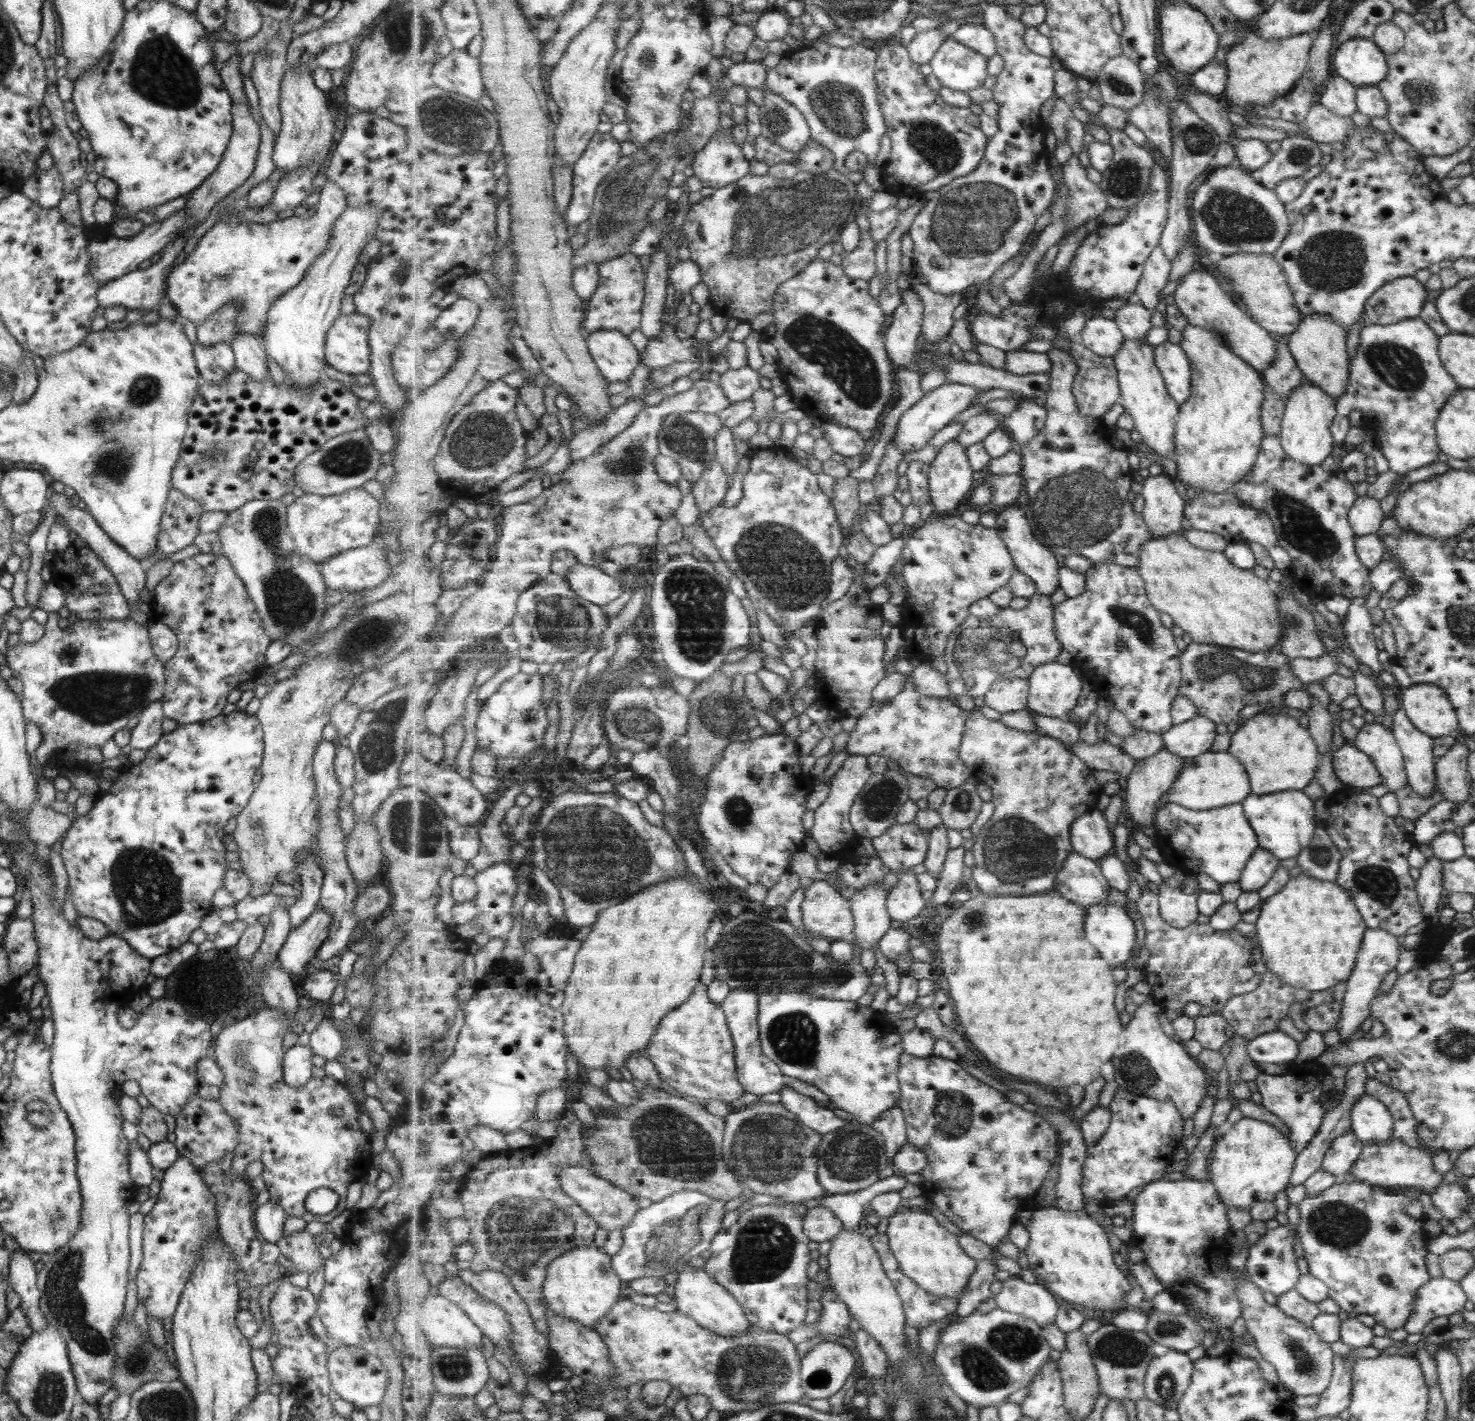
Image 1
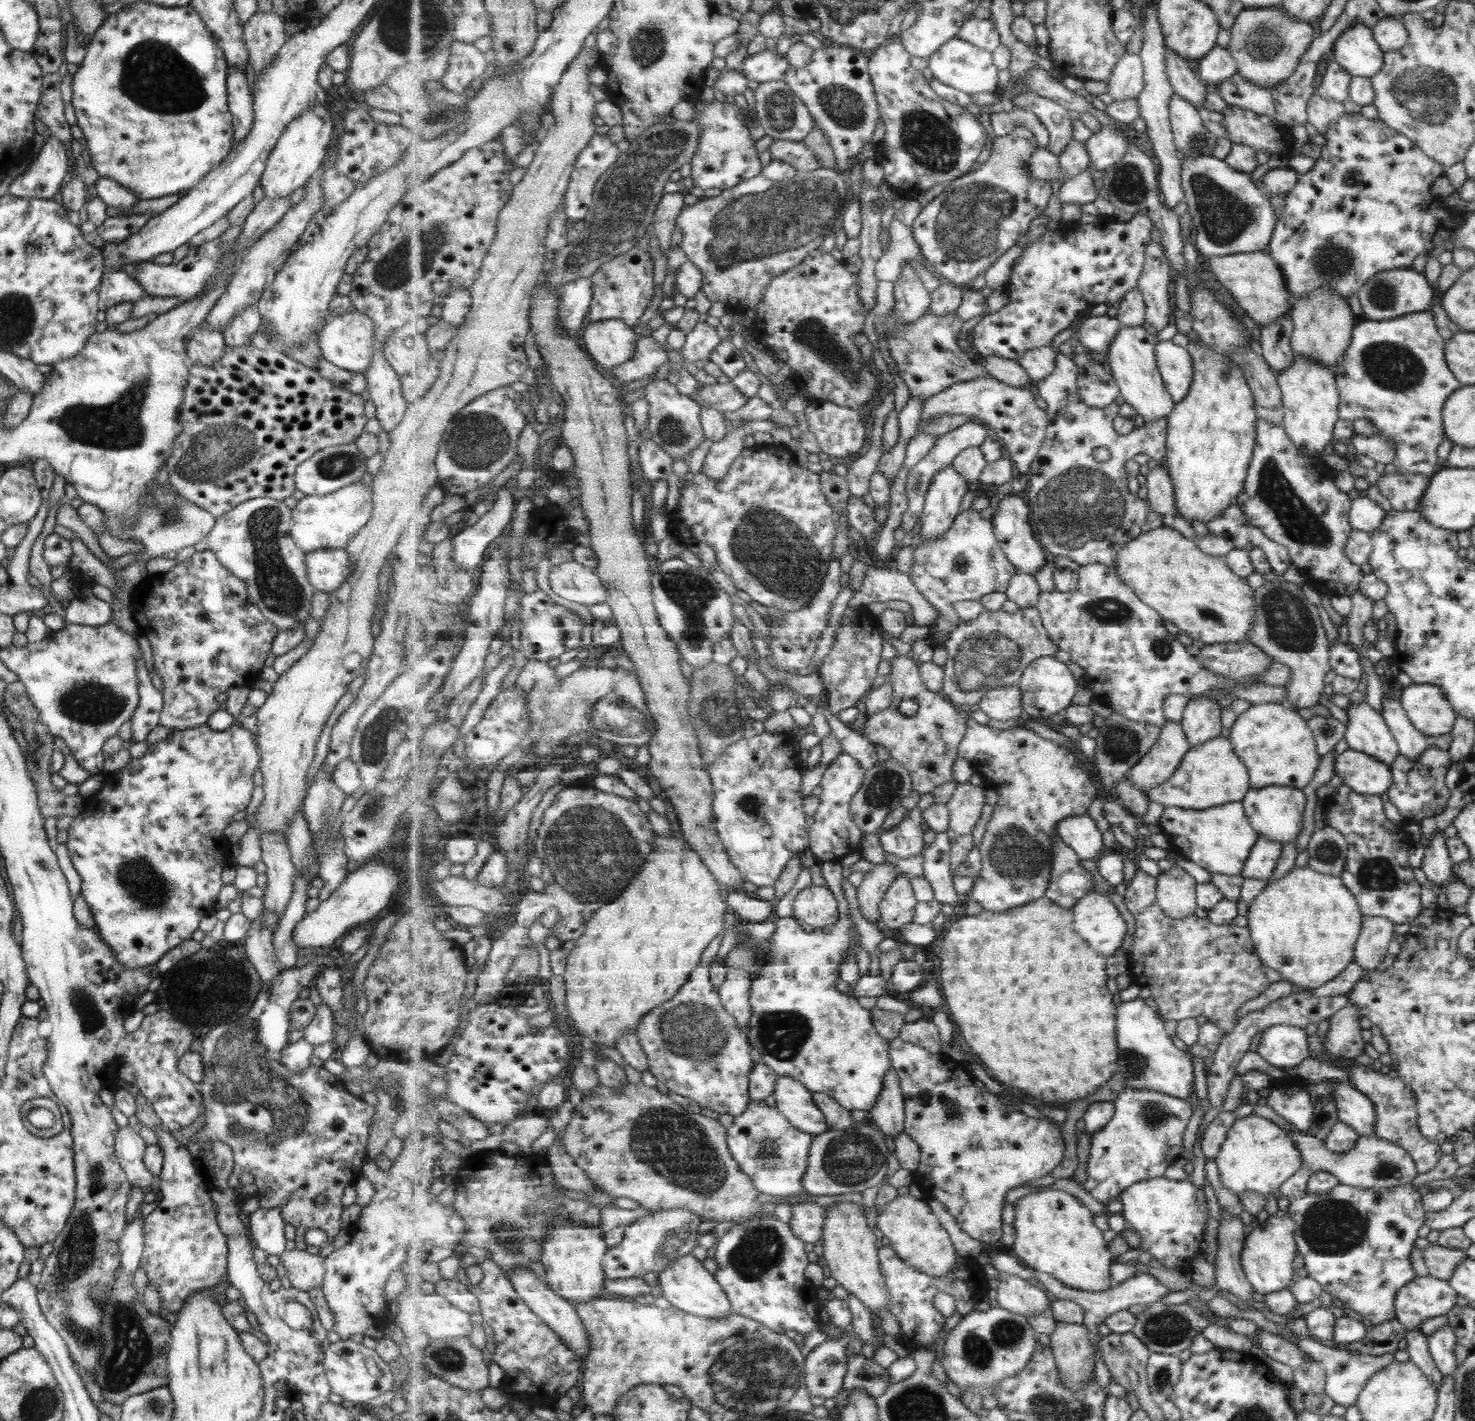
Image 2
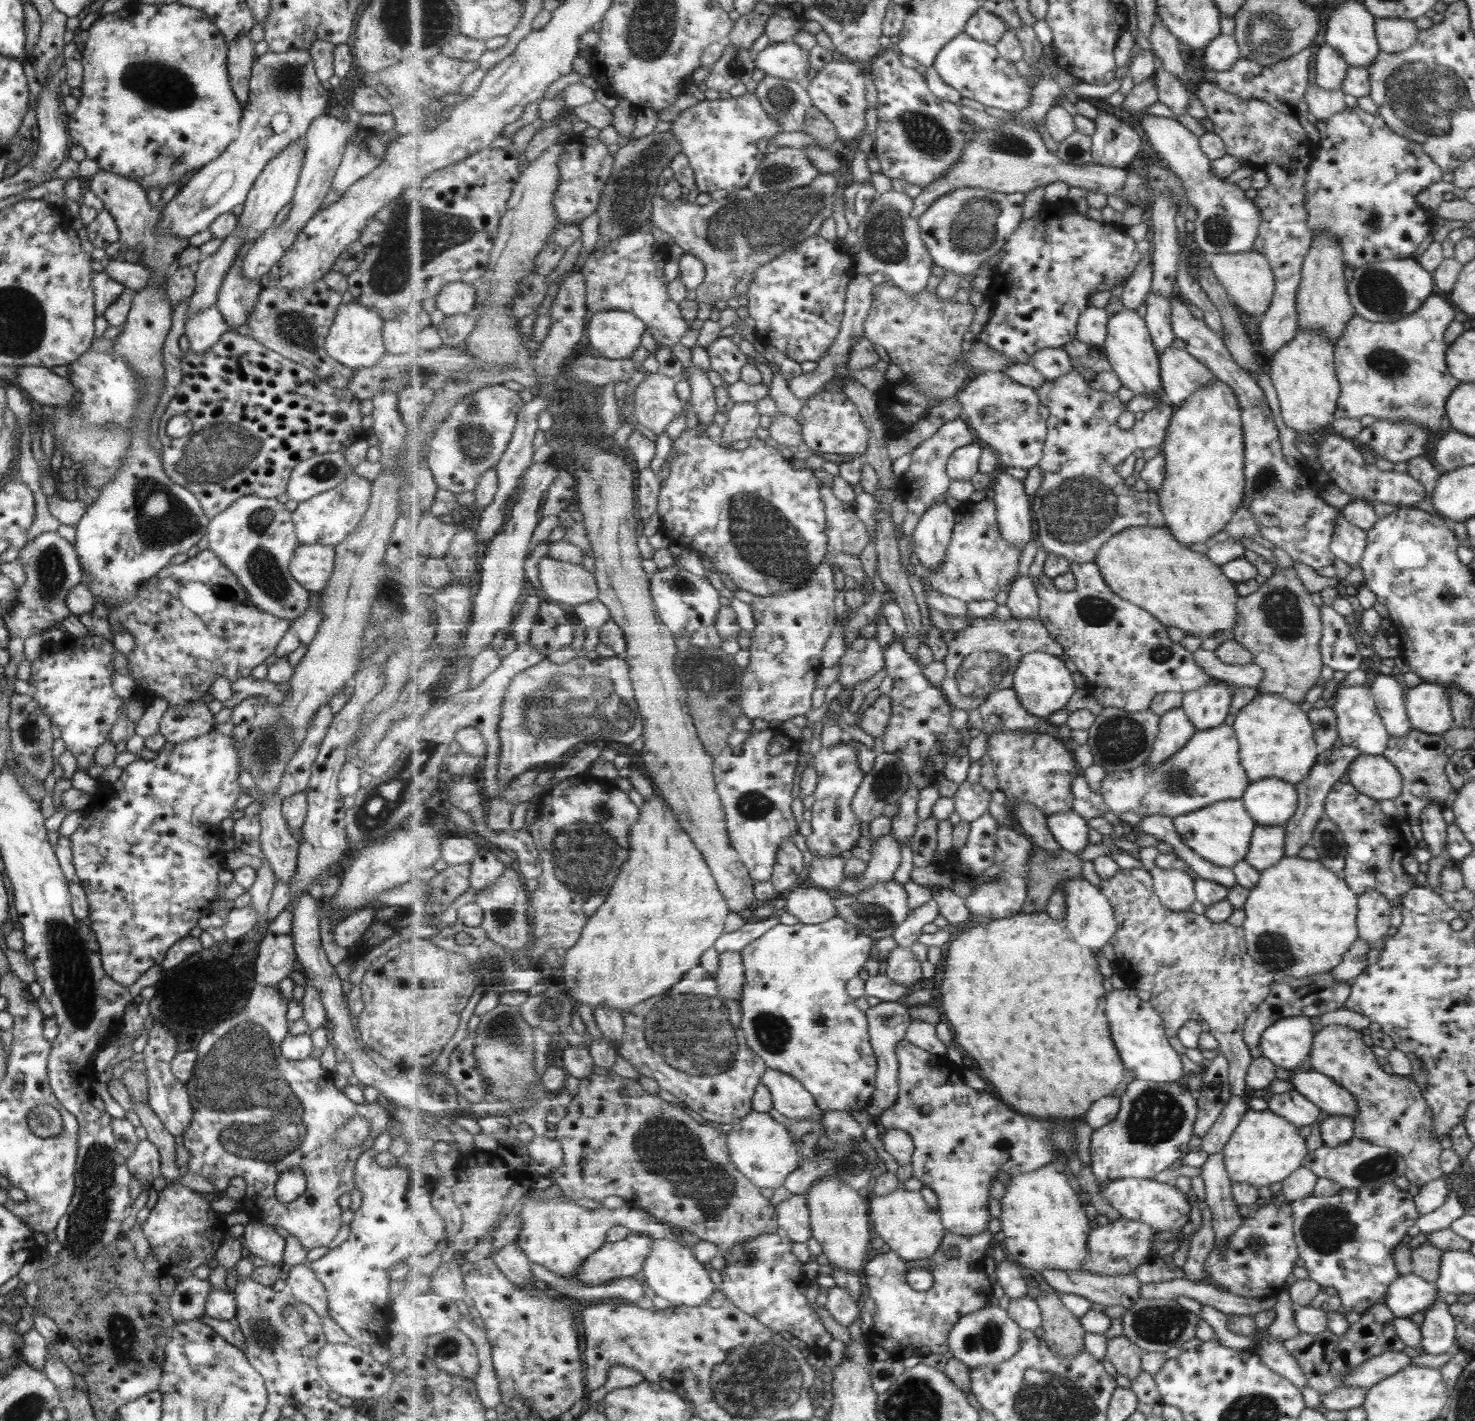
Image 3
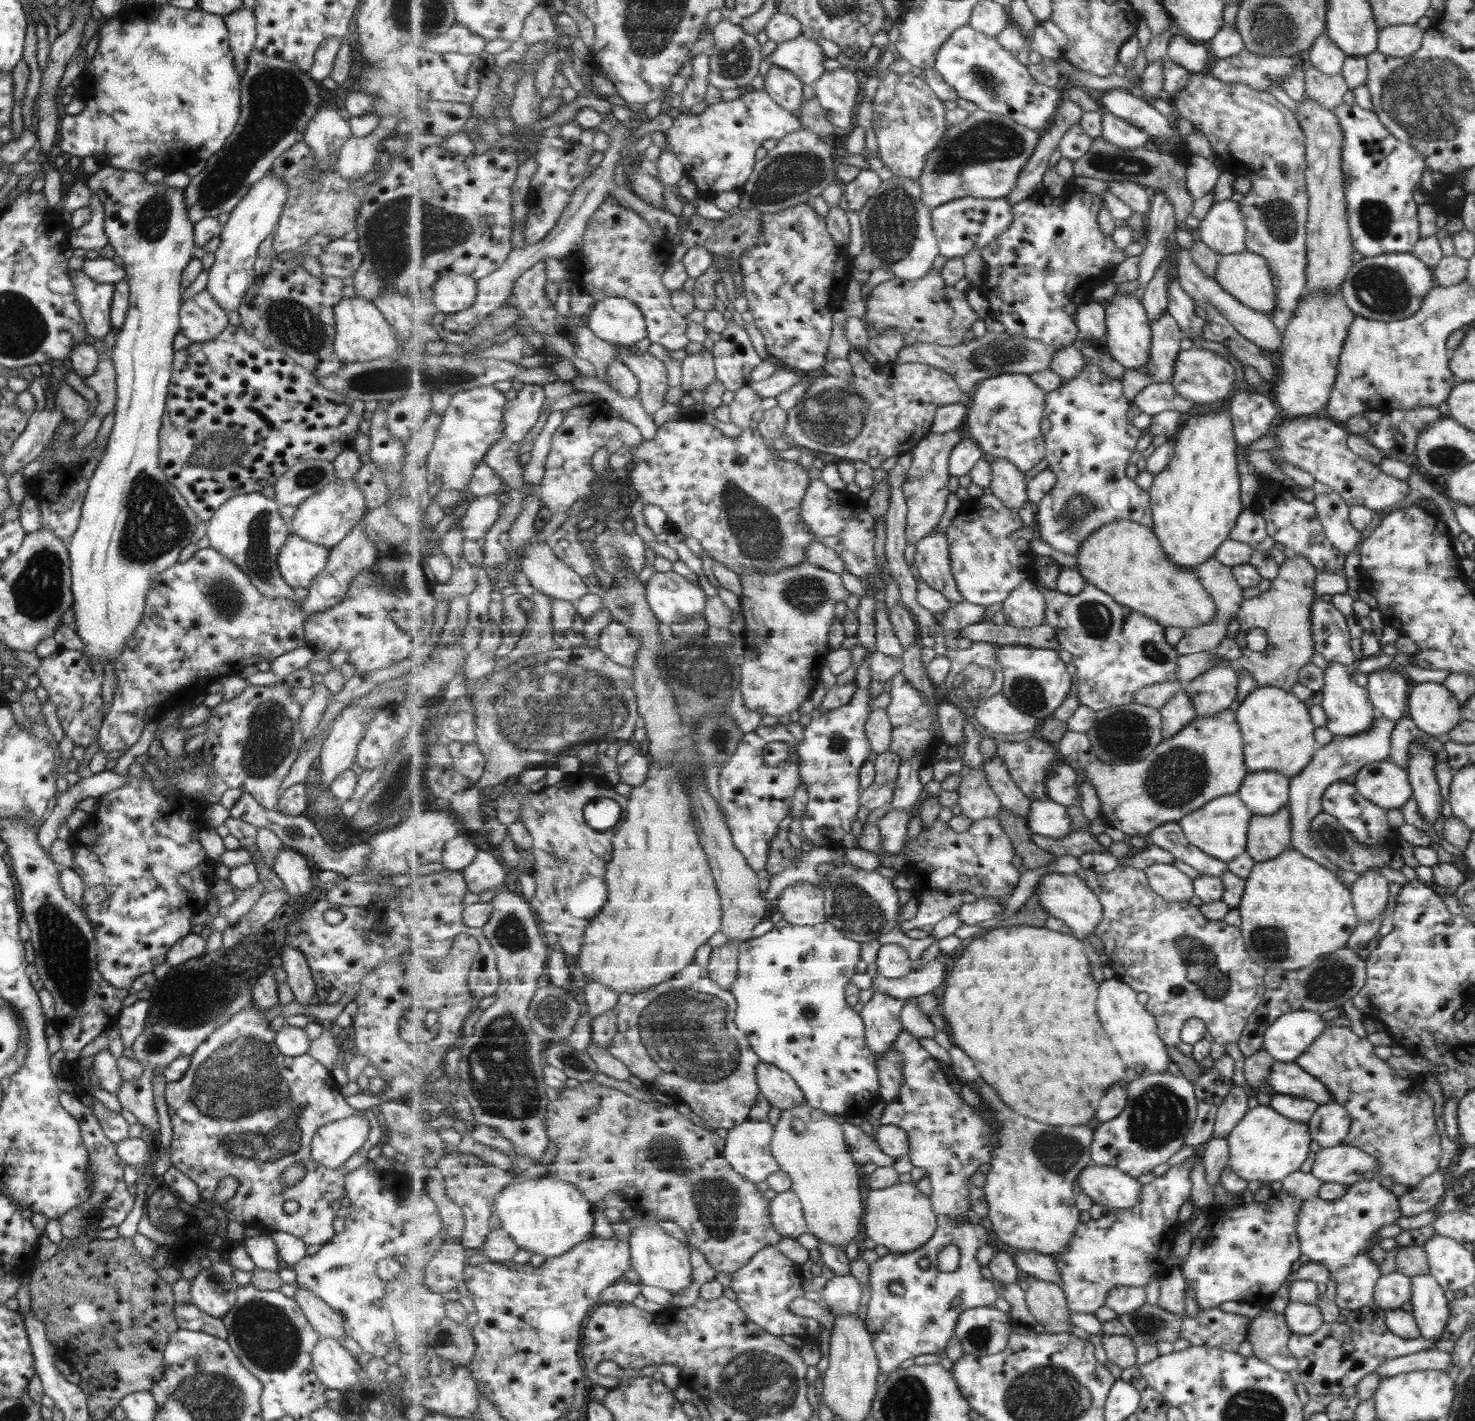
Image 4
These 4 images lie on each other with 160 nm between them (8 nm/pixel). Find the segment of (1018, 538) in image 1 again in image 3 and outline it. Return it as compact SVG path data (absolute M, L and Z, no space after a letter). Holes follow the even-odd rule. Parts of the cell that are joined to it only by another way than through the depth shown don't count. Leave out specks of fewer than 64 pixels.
M1002 468L995 473L993 488L1000 529L1004 537L1021 551L1033 538L1032 496L1026 493L1023 480L1014 478Z

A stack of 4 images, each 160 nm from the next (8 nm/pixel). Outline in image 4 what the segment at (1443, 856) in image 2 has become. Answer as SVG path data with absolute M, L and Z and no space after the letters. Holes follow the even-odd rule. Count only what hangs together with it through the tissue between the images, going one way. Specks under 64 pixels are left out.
M1411 744L1406 766L1405 772L1412 791L1411 797L1415 800L1423 820L1432 825L1441 815L1442 802L1435 774L1433 774L1433 756L1423 744Z

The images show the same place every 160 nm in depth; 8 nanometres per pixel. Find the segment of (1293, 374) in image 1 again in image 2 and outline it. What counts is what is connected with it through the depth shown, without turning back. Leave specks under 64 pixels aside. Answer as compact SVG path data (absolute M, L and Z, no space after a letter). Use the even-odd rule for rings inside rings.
M1288 313L1281 315L1267 326L1259 328L1258 353L1274 374L1279 374L1293 364L1295 354L1290 347L1292 322Z

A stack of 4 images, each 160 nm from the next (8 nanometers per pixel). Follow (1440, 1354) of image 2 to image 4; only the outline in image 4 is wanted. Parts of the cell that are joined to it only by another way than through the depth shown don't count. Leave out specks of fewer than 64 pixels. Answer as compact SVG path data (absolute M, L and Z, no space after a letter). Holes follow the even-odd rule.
M1430 1275L1413 1276L1410 1281L1410 1313L1420 1337L1435 1344L1441 1339L1441 1332L1447 1324L1447 1298Z

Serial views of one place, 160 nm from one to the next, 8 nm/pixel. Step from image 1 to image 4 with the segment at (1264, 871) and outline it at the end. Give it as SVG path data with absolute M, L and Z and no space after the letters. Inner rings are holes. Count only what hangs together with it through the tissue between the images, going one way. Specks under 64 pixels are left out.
M1287 806L1270 815L1253 815L1249 821L1248 849L1253 862L1277 857L1290 847L1290 814Z

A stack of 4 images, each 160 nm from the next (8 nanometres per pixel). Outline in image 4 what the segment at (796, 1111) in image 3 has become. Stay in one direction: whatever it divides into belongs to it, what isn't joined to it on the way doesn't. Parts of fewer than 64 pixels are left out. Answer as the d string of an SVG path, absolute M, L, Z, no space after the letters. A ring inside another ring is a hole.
M761 1061L757 1068L756 1077L760 1083L760 1089L772 1106L784 1111L807 1103L801 1087L788 1072L777 1068L773 1063L765 1061Z

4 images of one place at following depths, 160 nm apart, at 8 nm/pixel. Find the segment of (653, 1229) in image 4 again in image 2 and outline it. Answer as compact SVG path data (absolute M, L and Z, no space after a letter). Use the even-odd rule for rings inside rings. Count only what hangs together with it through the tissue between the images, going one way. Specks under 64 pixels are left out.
M693 1254L681 1256L675 1260L667 1270L658 1273L658 1282L662 1295L673 1307L689 1311L691 1314L701 1315L705 1318L728 1317L732 1310L732 1302L728 1294L723 1290L720 1282L717 1282L716 1276L711 1274Z

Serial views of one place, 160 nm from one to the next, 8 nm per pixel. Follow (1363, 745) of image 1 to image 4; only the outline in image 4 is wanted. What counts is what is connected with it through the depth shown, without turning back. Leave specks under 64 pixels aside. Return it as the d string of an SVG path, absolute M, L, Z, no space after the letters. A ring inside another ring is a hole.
M1327 661L1326 668L1322 670L1323 682L1319 706L1327 718L1325 729L1329 730L1332 735L1339 737L1359 736L1363 732L1369 732L1376 717L1366 690L1353 682L1349 669L1337 661Z

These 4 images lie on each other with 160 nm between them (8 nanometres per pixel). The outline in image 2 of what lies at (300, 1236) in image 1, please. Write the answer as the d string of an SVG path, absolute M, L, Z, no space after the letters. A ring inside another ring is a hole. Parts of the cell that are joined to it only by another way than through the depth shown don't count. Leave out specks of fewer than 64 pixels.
M285 1249L279 1258L285 1269L285 1276L295 1290L307 1292L322 1285L323 1258L315 1250Z

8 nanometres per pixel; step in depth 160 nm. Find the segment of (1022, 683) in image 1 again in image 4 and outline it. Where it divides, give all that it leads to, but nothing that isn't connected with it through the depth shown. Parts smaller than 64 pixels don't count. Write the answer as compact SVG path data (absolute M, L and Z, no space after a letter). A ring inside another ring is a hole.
M1002 692L981 703L974 717L987 732L999 735L1035 731L1044 721L1017 709Z

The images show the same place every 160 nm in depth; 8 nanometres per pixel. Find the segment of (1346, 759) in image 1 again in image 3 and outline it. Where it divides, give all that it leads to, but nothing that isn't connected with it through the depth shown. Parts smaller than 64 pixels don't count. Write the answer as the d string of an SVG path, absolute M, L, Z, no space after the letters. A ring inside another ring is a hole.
M1360 753L1347 766L1348 784L1373 800L1393 800L1401 789L1400 776L1382 755Z

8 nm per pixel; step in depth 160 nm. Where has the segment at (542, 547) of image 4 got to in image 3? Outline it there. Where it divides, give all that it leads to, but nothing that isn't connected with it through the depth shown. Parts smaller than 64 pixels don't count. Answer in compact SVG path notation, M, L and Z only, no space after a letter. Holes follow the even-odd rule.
M543 556L538 562L538 580L548 600L562 604L571 610L578 604L585 604L599 598L599 587L594 573L585 570L583 565L563 562L549 556Z

